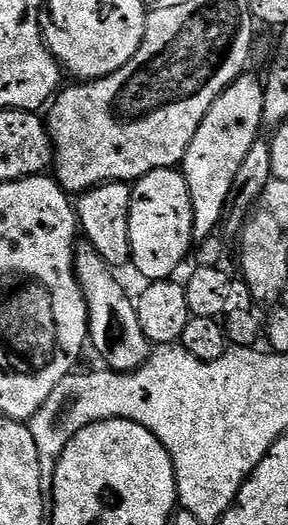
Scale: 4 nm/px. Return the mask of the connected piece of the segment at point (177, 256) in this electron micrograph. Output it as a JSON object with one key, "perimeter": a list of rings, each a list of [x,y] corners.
{"perimeter":[[[170,168],[167,170],[156,170],[151,172],[147,176],[138,178],[136,182],[132,183],[131,186],[133,192],[133,199],[131,200],[131,212],[129,213],[129,223],[131,224],[131,252],[133,253],[131,259],[132,269],[137,269],[139,273],[145,277],[145,280],[149,282],[163,282],[174,277],[173,274],[181,266],[181,261],[189,254],[189,245],[194,245],[193,239],[193,222],[192,222],[192,208],[191,208],[191,196],[189,195],[189,189],[187,188],[187,180],[185,179],[184,173],[180,169]]]}

